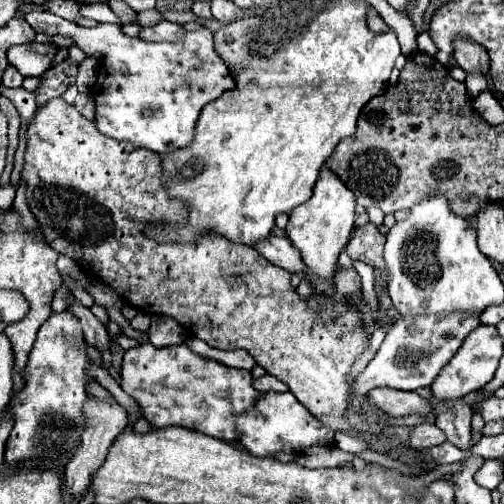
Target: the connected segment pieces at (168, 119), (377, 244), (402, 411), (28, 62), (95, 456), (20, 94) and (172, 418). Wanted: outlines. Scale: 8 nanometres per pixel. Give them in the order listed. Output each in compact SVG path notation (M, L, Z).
M38 10L28 12L24 18L36 32L68 36L86 56L98 54L98 78L94 84L96 126L102 134L138 148L164 154L188 146L200 110L236 86L232 72L214 50L212 32L208 28L188 32L180 44L168 44L126 36L120 24L96 24L86 28L52 12Z
M368 222L366 226L354 230L354 236L350 238L346 252L352 260L362 260L374 268L380 268L384 274L382 248L384 248L384 234L380 234L378 228Z
M374 388L368 398L382 408L388 416L410 416L410 414L418 414L424 418L430 418L430 422L434 422L432 416L432 406L428 400L424 400L422 396L418 396L416 392L402 392L402 390L392 390L392 388Z
M16 44L8 48L8 62L24 76L42 76L56 56L58 48L52 44Z
M88 396L88 400L84 402L84 432L82 432L82 442L76 450L76 454L72 456L72 460L66 464L66 488L72 494L84 494L86 486L90 482L92 472L96 472L96 468L100 468L100 464L106 458L106 452L110 448L110 444L116 440L116 436L126 428L128 418L126 418L126 408L120 406L116 402L116 398L96 398L96 396Z
M20 86L20 88L16 88L16 90L8 90L8 88L6 88L2 94L14 102L18 114L20 114L26 122L32 120L32 114L34 114L36 108L38 108L34 92L28 92L28 90L24 90L24 88Z
M150 342L140 344L124 354L120 376L122 390L140 404L144 418L152 426L184 426L224 442L236 440L234 416L252 408L260 394L252 386L248 370L204 360L184 344L168 348L156 348Z

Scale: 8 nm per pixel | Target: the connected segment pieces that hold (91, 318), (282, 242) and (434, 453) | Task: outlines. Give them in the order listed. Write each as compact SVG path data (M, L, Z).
M72 300L68 306L68 312L78 316L82 330L84 330L84 340L100 350L106 350L110 346L110 336L106 332L106 326L96 320L96 316L90 312L90 308L82 306L78 300Z
M268 236L270 240L266 240L264 244L258 244L256 250L260 250L260 254L270 260L272 264L288 270L290 274L306 274L306 264L302 262L300 252L296 250L296 246L292 246L292 242L288 238L278 238L278 236Z
M446 441L444 444L433 446L430 448L430 453L432 459L438 464L452 464L455 462L459 462L465 460L470 456L470 450L460 450L456 448L454 445L450 444L450 442Z

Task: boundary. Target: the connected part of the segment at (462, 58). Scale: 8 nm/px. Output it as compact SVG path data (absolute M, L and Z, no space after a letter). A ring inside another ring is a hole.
M456 36L454 40L454 60L464 72L488 72L488 52L484 46L478 42L466 38L466 36Z

